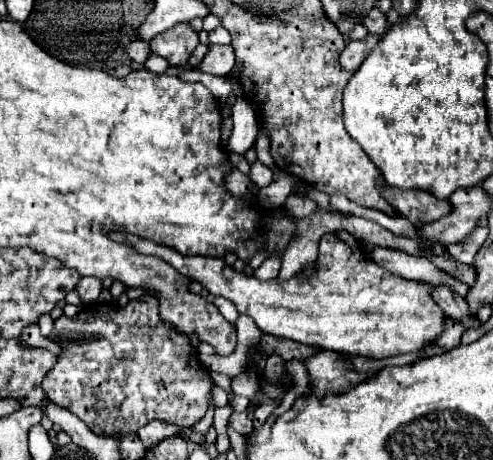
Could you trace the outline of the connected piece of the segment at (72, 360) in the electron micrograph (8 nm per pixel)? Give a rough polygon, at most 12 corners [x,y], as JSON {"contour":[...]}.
{"contour":[[153,296],[55,320],[43,392],[107,436],[193,426],[213,380]]}

